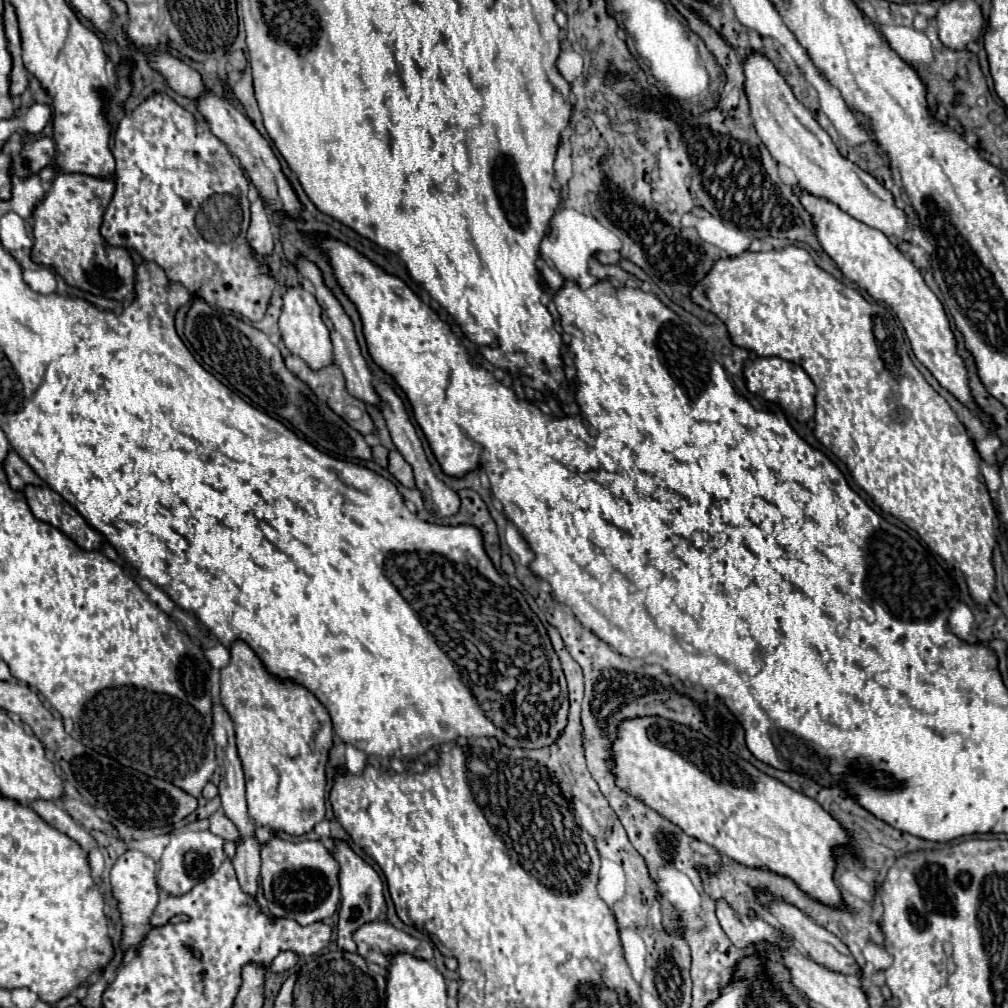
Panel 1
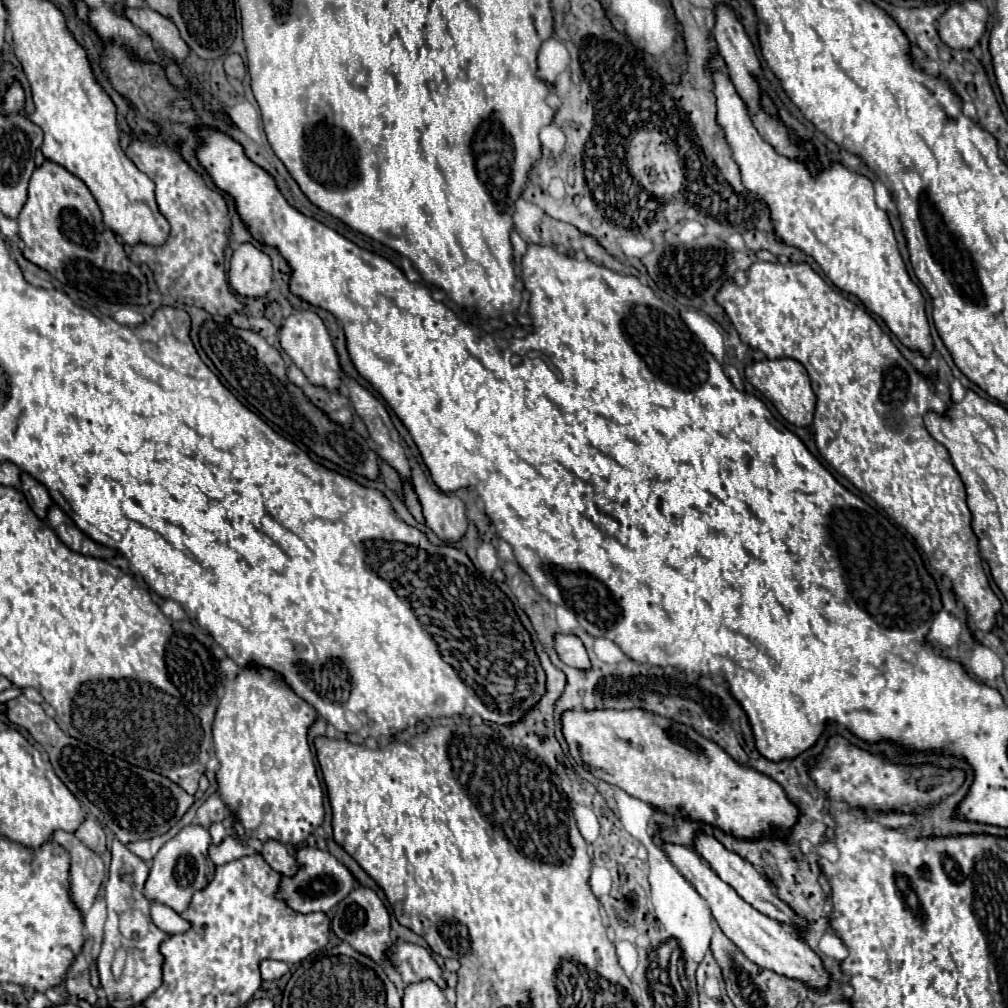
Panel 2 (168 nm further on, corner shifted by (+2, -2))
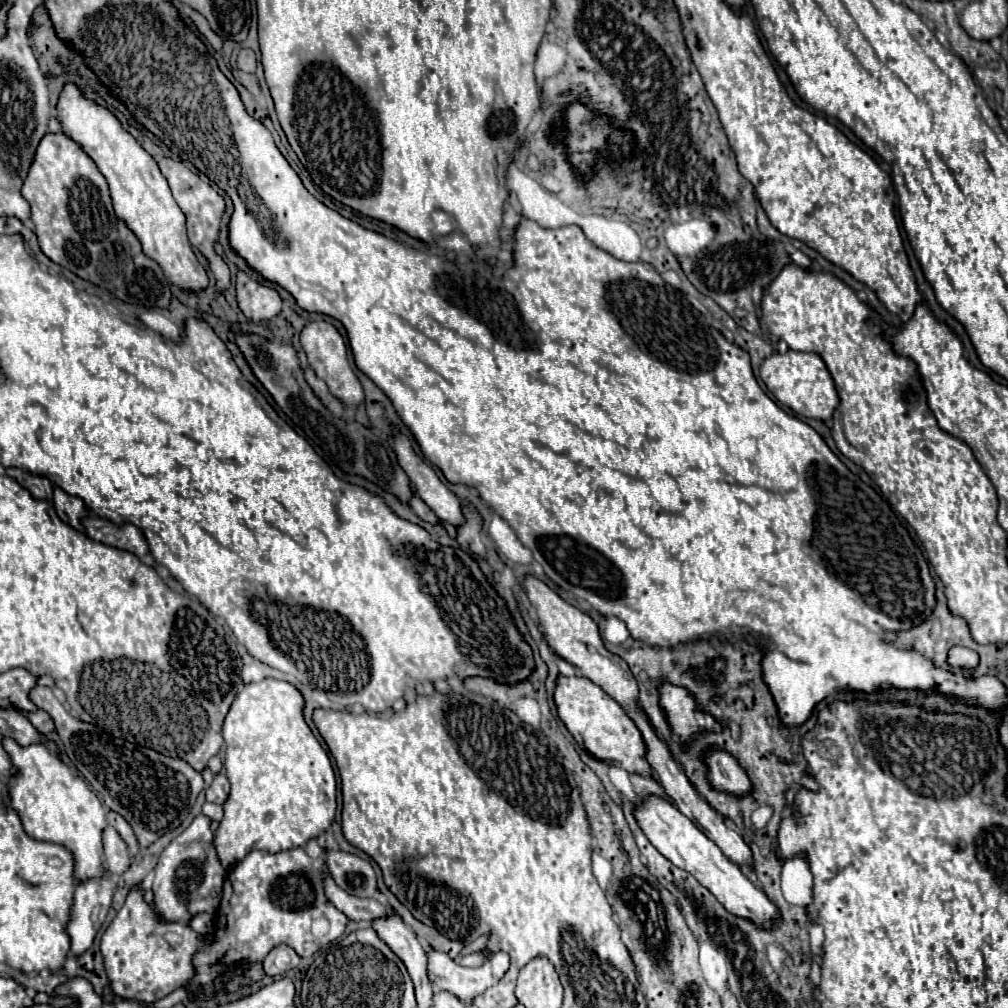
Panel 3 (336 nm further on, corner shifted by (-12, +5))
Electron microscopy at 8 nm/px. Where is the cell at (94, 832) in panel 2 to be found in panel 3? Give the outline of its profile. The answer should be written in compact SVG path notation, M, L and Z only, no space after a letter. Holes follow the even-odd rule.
M106 825L106 829L102 831L102 841L104 841L104 857L108 871L114 875L124 873L130 867L130 855L126 843L118 835L118 831L114 831L112 825Z

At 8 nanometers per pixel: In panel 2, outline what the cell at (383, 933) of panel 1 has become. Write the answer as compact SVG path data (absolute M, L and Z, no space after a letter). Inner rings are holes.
M398 940L388 952L388 960L394 964L396 972L402 976L402 982L406 986L412 984L412 982L432 980L442 990L446 990L442 970L426 948L422 948L418 944L408 944L408 942Z

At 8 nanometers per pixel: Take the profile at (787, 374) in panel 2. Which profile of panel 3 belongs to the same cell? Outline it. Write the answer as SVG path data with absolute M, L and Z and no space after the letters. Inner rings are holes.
M798 351L772 353L770 357L764 359L760 367L760 377L782 405L790 407L794 413L808 419L822 419L822 421L830 419L832 411L840 401L832 377L826 369L826 363L816 353L798 353Z

